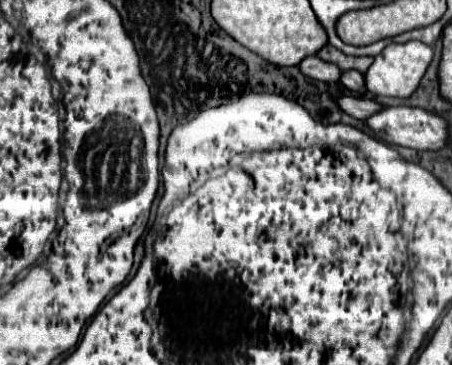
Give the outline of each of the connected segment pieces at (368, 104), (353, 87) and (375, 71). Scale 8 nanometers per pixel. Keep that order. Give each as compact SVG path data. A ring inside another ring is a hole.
M340 95L340 97L336 97L336 103L344 113L348 113L356 119L366 119L368 115L382 109L382 105L378 105L370 99L360 99L360 97L352 97L352 95Z
M354 69L342 71L338 83L340 83L342 87L350 89L350 91L358 91L358 89L362 89L362 73L360 73L360 71L354 71Z
M408 41L408 43L390 43L388 47L382 49L382 53L378 53L374 57L374 63L370 65L370 69L364 73L364 87L374 93L374 95L386 95L386 97L410 97L424 71L428 69L430 61L432 61L432 47L422 43L422 41Z

